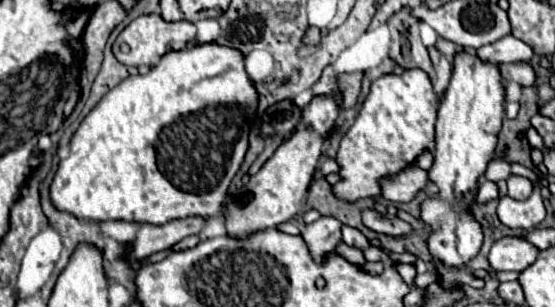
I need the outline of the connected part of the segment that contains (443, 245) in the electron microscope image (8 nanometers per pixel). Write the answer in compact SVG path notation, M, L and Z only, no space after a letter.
M461 51L455 57L451 83L437 111L433 165L427 171L429 179L437 187L437 193L421 203L419 215L419 219L425 223L425 229L429 231L425 245L435 265L465 265L479 253L483 245L483 231L479 221L475 221L471 205L467 203L467 195L477 195L477 181L495 155L497 135L505 117L503 103L505 89L499 77L499 67L495 63L483 63L469 51Z

